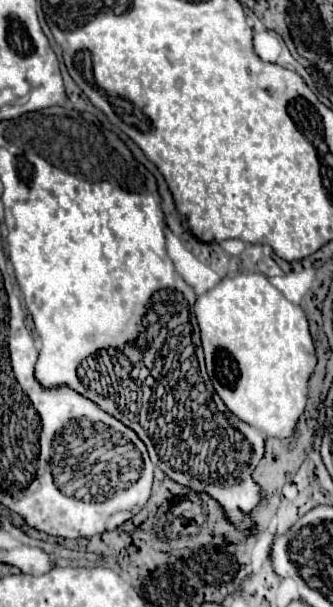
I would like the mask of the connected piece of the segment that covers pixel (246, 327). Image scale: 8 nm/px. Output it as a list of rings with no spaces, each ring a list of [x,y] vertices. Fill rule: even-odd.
[[[263,274],[223,278],[195,302],[207,374],[225,406],[269,438],[291,438],[305,412],[317,350],[301,306],[291,304]]]

